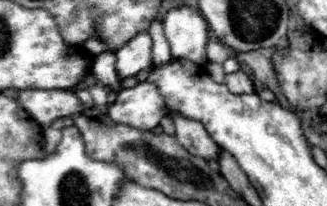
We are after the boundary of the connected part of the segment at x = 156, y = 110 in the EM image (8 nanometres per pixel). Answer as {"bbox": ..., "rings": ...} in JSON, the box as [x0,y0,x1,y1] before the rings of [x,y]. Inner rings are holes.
{"bbox":[108,81,168,131],"rings":[[[140,81],[132,89],[122,89],[116,103],[108,109],[112,121],[142,131],[152,131],[154,127],[158,127],[166,113],[168,109],[164,97],[160,95],[156,83],[150,81]]]}

